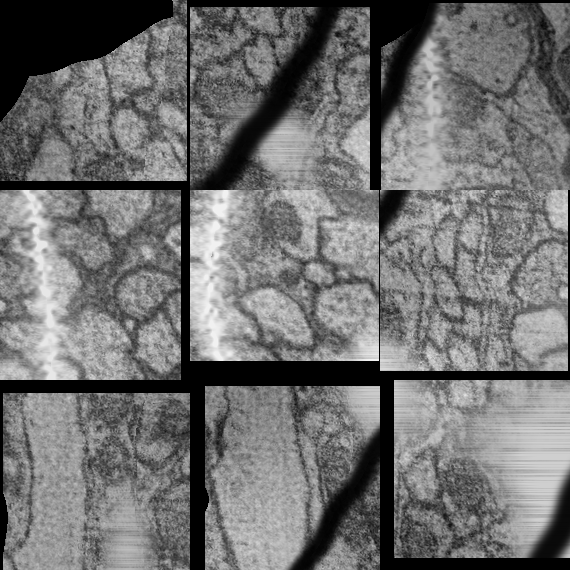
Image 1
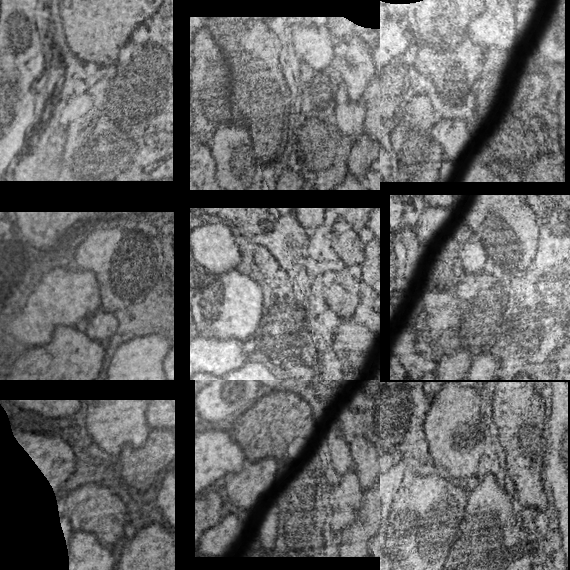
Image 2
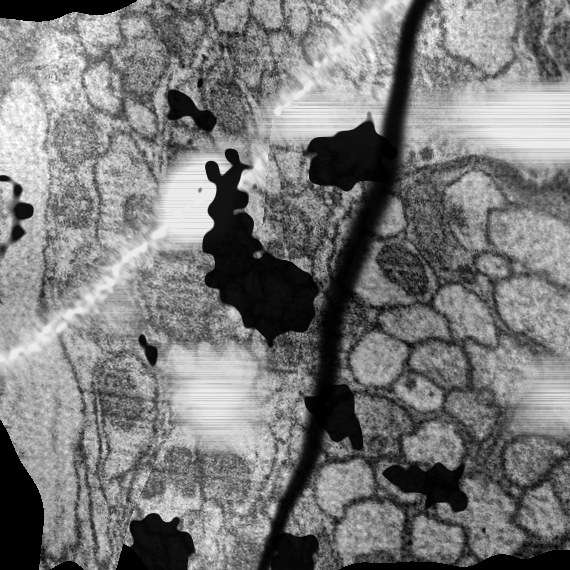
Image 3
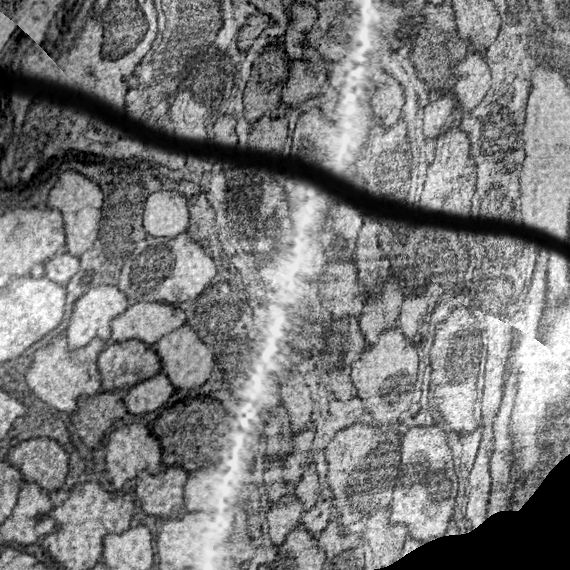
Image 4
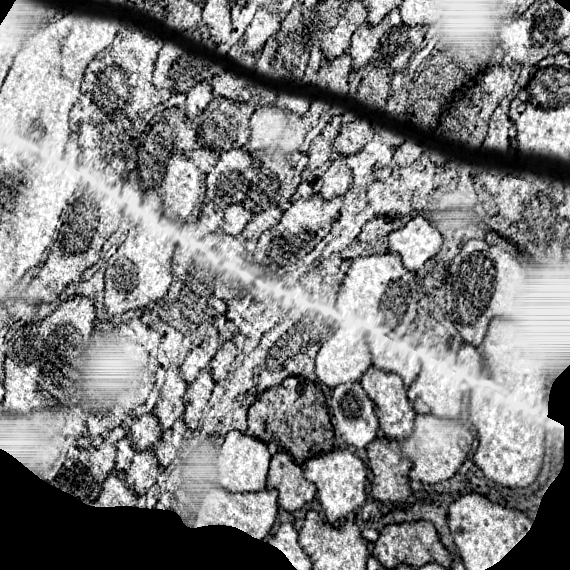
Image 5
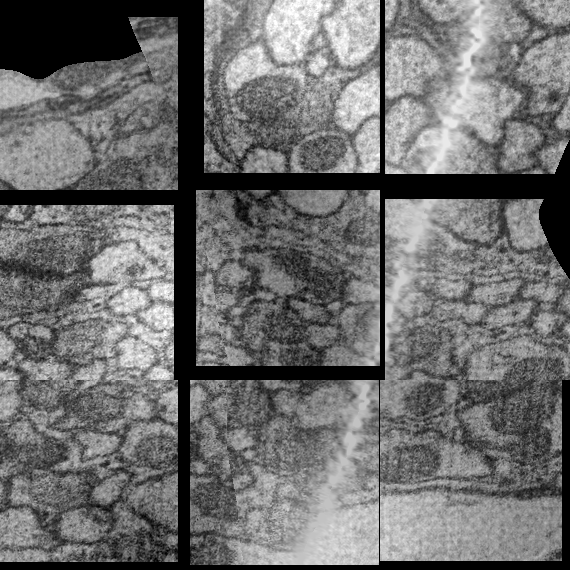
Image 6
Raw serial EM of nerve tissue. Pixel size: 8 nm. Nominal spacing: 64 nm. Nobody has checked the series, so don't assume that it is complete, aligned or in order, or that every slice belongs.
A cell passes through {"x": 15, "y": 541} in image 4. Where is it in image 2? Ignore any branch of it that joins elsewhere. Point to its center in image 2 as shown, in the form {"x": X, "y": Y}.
{"x": 88, "y": 565}

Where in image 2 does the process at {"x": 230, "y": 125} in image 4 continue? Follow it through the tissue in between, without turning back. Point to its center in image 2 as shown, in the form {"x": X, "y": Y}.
{"x": 290, "y": 182}

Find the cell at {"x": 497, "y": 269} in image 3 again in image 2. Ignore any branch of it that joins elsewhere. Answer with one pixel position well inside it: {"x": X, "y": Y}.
{"x": 103, "y": 324}

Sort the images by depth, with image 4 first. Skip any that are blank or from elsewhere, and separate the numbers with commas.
4, 3, 1, 6, 5, 2

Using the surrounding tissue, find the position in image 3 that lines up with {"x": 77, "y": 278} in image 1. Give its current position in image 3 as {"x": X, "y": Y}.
{"x": 467, "y": 445}

